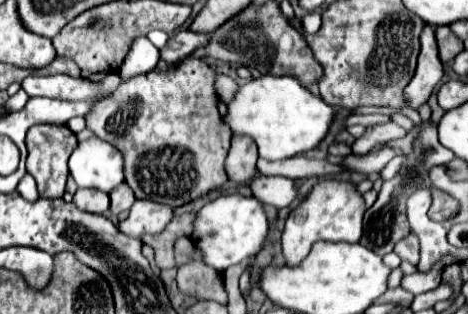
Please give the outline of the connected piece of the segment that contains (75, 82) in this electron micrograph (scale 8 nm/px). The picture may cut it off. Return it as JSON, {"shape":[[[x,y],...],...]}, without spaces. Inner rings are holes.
{"shape":[[[69,75],[28,76],[23,85],[29,97],[53,97],[53,99],[87,99],[97,93],[97,85],[89,79],[75,79]]]}

